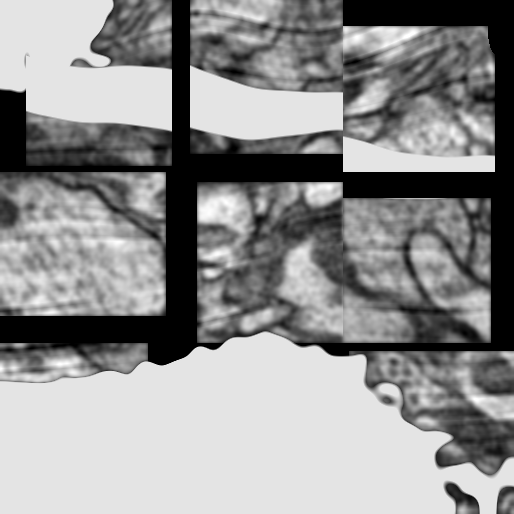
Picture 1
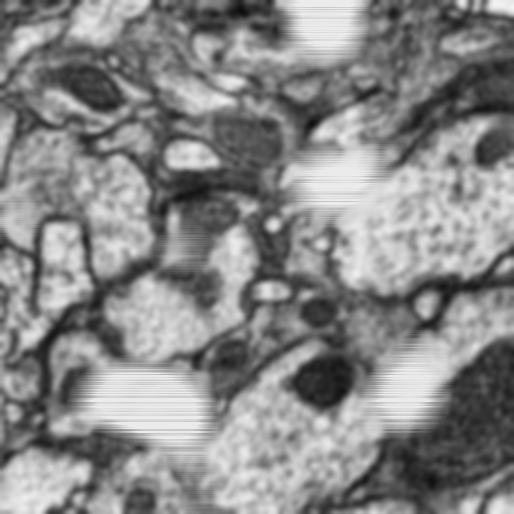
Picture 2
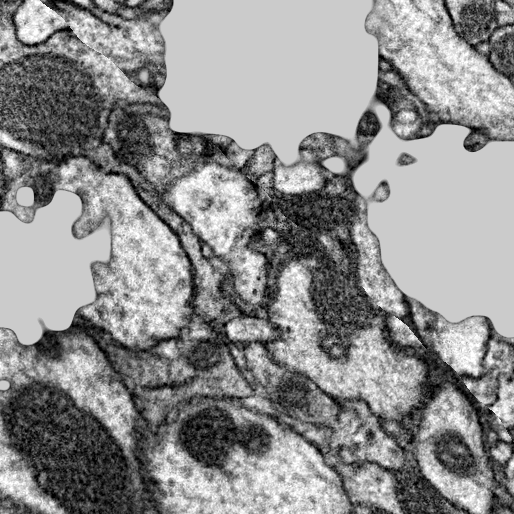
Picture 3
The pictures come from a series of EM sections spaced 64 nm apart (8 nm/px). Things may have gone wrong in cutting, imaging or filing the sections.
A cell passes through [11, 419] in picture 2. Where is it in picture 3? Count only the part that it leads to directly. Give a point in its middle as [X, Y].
[501, 451]

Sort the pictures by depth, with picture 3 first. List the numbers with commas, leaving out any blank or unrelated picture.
3, 1, 2

